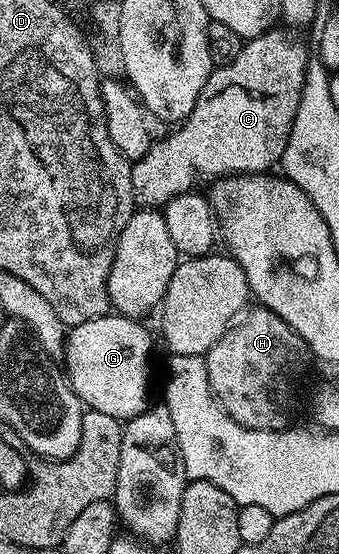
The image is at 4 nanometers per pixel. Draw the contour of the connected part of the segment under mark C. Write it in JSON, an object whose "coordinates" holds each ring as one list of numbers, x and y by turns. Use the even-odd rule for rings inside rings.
{"coordinates":[[273,28,267,30,265,34,259,34,256,38,249,38,241,45,238,56,234,56,234,60,230,60,225,66,216,66,212,74,206,80,206,84,202,88,202,92,198,96,198,100,194,104,194,108,183,122,175,127,176,130,169,138,153,141,151,148,146,152,146,156,142,156,138,161,131,163,132,171,130,172,130,188,132,189,132,200,137,207,140,208,163,208,171,198,179,194,187,194,193,189,192,181,196,177,208,178,207,180,215,180,225,177,229,174,257,174,259,172,268,172,279,163,280,157,284,154,286,140,290,134,292,120,298,110,298,100,300,99,302,88,304,87,304,77,306,76,306,68,310,51,295,38,287,29]]}

